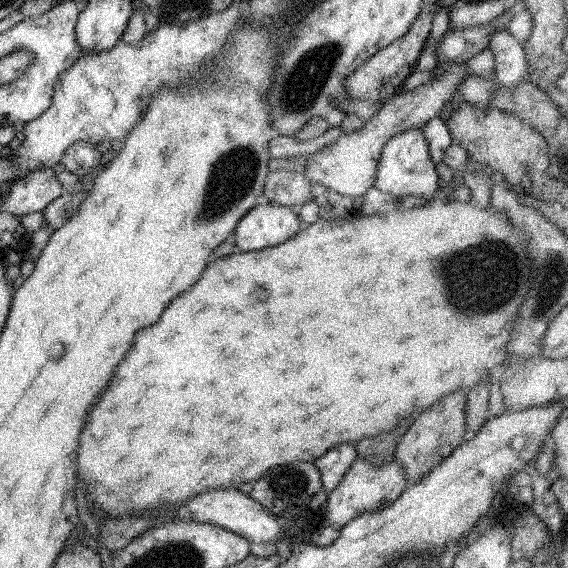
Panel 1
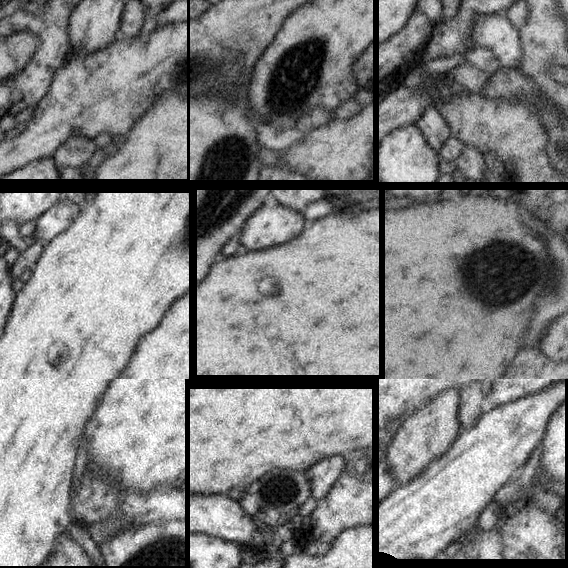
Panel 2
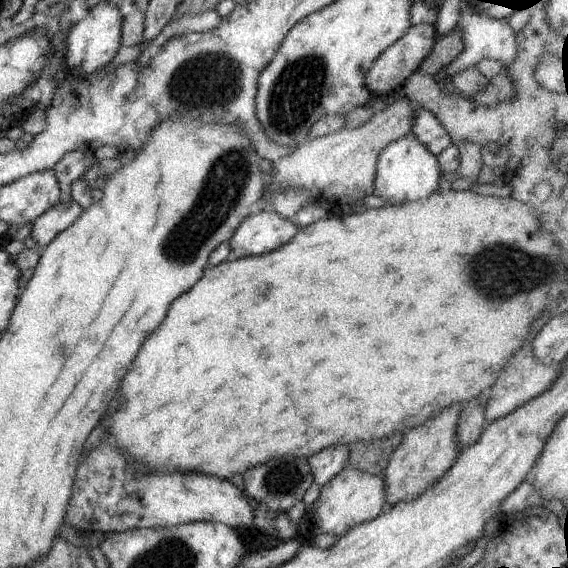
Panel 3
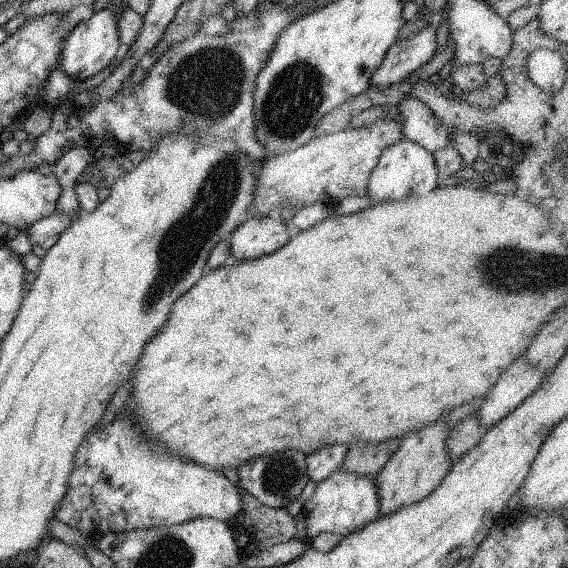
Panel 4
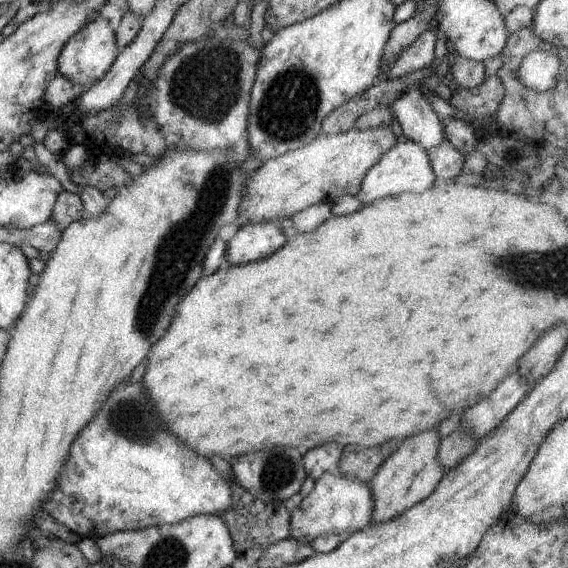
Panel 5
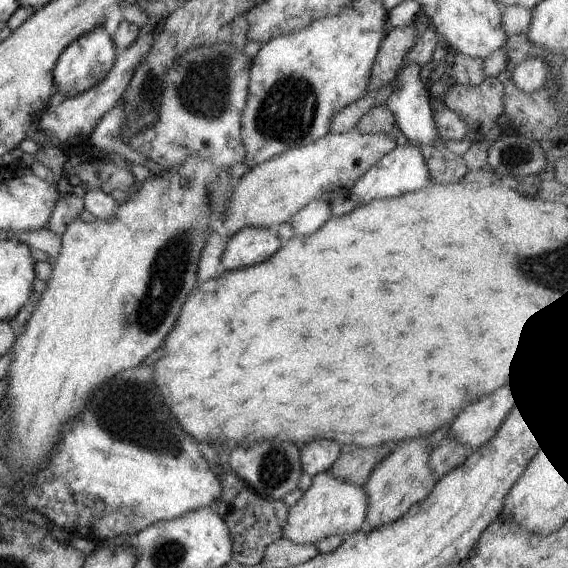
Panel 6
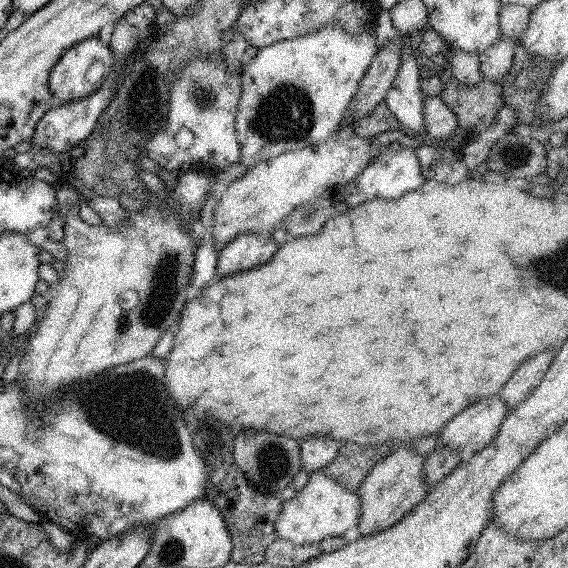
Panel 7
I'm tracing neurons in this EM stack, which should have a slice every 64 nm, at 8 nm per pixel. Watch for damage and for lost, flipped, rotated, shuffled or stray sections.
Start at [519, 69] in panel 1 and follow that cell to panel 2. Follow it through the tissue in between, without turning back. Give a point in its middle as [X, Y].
[492, 32]

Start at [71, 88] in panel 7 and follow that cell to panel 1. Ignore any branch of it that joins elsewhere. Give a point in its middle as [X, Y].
[101, 26]

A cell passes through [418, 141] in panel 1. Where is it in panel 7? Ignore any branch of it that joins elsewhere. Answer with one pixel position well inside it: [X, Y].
[391, 175]

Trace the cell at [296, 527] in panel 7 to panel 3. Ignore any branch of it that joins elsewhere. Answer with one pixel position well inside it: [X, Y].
[352, 498]

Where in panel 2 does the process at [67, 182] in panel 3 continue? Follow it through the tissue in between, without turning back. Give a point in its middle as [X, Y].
[77, 151]

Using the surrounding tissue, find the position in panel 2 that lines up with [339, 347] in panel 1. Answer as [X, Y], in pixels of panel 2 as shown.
[347, 343]

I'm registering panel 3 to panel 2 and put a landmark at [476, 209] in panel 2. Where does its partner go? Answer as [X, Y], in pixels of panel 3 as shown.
[470, 209]

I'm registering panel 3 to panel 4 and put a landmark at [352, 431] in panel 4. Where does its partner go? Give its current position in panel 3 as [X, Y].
[352, 431]

